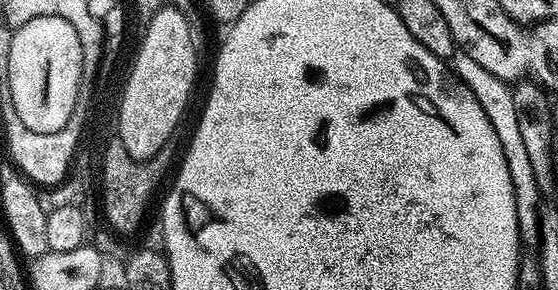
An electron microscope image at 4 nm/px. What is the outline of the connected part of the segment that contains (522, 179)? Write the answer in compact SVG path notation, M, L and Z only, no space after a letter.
M462 51L456 52L453 58L453 72L455 76L465 82L469 91L473 91L473 95L477 95L477 103L481 103L481 111L485 111L485 115L489 115L489 123L493 123L493 131L497 131L497 139L501 139L501 151L505 151L505 163L509 163L509 179L513 179L513 195L517 203L517 227L519 228L520 242L526 248L528 245L533 251L538 250L541 245L539 233L541 196L536 176L533 175L532 161L529 160L528 151L521 140L512 86L506 81L497 79L497 75L493 75L493 71L485 71L485 67L481 67L481 63L469 59L469 55Z

